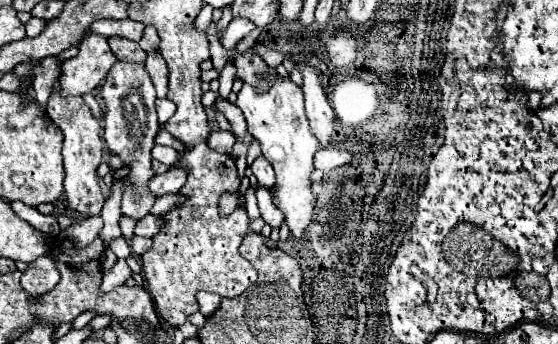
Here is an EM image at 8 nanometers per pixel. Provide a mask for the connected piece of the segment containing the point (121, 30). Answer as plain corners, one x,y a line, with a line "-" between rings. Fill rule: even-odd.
98,20
88,28
88,32
98,32
102,36
124,36
132,42
138,42
144,32
144,24
138,24
134,20

